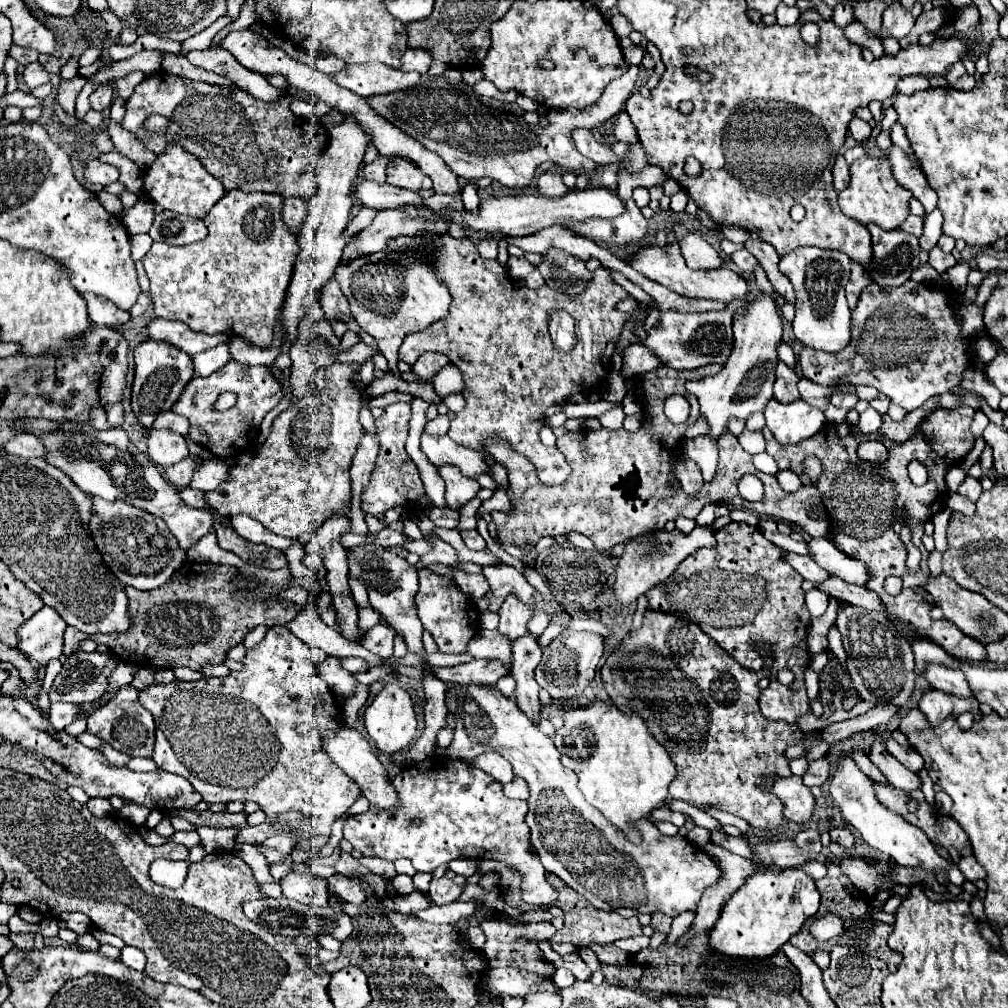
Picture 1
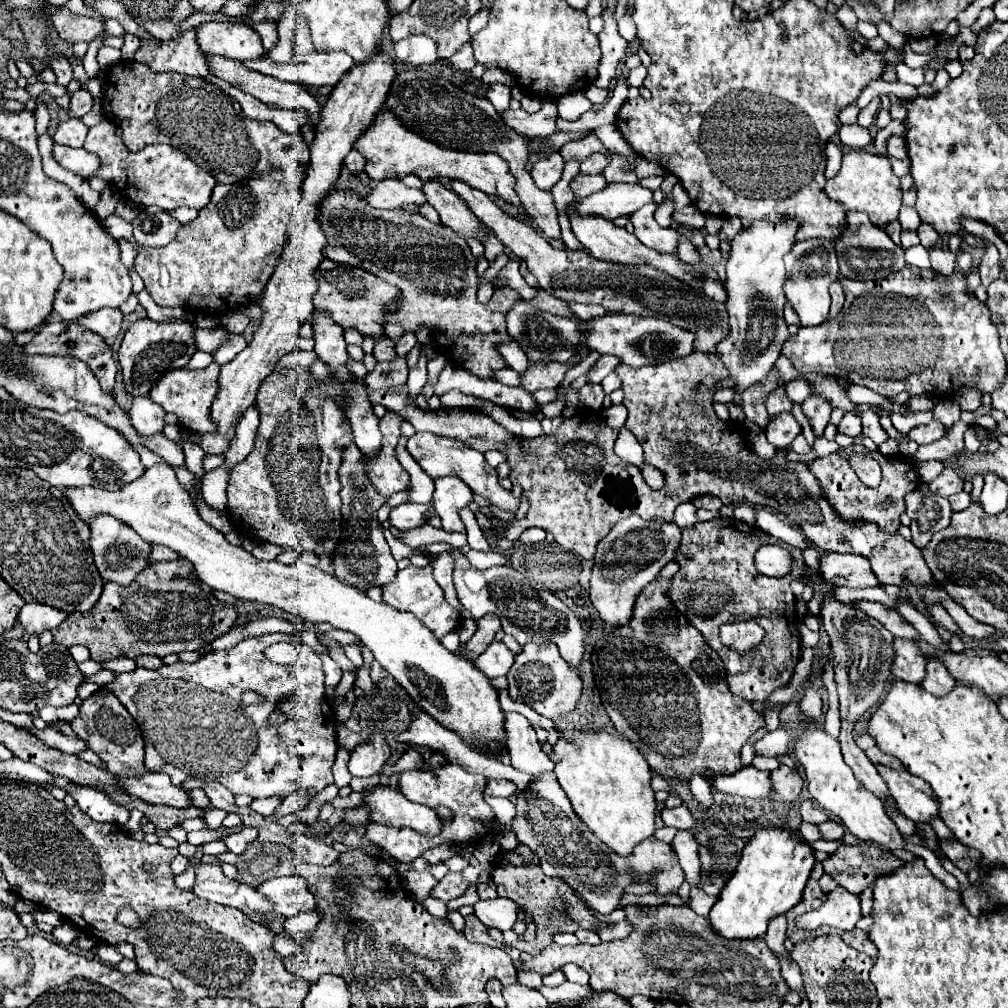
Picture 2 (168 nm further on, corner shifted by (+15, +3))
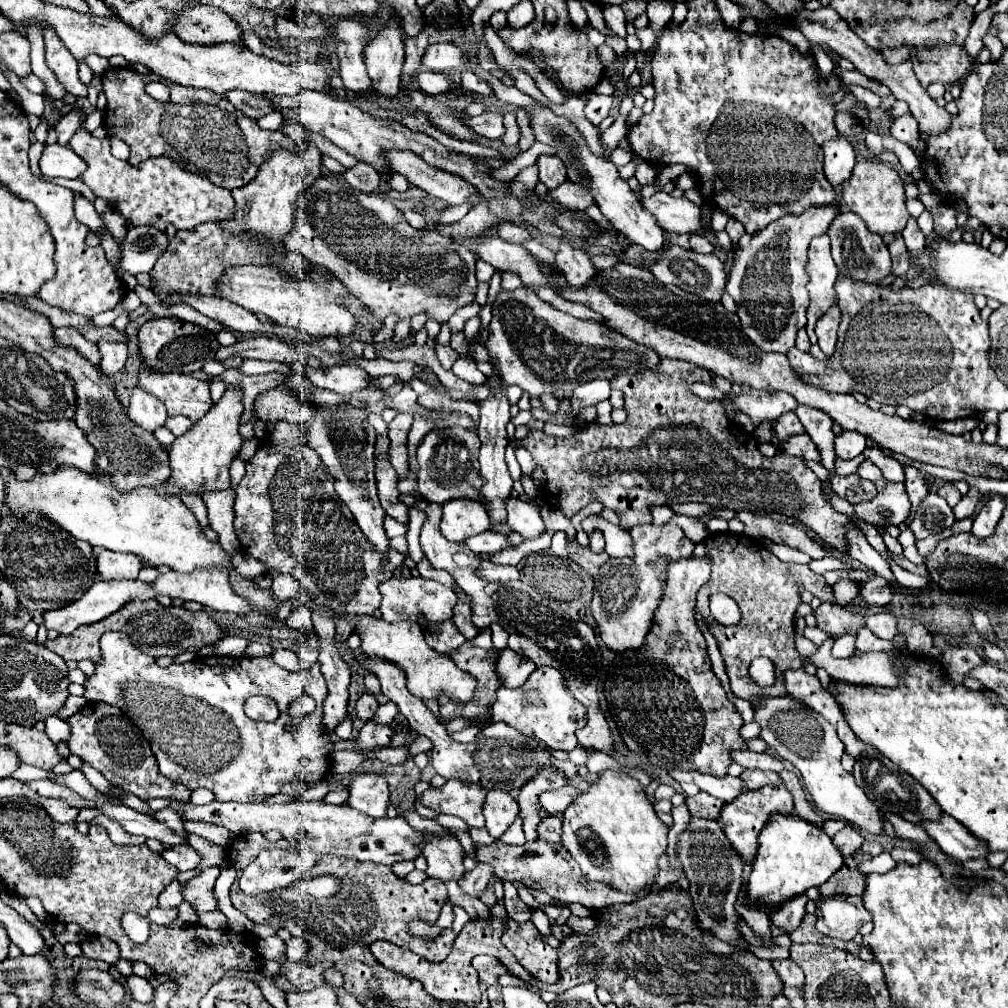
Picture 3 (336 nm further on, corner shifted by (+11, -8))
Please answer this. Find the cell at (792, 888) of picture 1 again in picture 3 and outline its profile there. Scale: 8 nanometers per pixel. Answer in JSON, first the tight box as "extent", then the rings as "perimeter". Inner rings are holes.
{"extent":[746,815,844,917],"perimeter":[[[772,815],[760,831],[756,859],[746,883],[746,905],[762,909],[768,917],[788,899],[804,895],[808,887],[828,881],[844,863],[832,839],[820,829],[794,815]]]}

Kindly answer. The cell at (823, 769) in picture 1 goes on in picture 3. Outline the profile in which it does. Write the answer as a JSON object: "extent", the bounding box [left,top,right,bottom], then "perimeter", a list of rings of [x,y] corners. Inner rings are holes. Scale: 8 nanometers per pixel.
{"extent":[720,785,794,865],"perimeter":[[[766,785],[758,791],[746,791],[746,793],[738,795],[732,803],[722,807],[720,825],[726,833],[726,837],[732,841],[732,847],[736,847],[736,851],[744,857],[746,865],[752,865],[756,847],[758,847],[758,835],[760,835],[762,827],[768,823],[768,819],[772,817],[772,813],[774,815],[794,813],[794,799],[792,799],[792,793],[786,789],[786,785]]]}

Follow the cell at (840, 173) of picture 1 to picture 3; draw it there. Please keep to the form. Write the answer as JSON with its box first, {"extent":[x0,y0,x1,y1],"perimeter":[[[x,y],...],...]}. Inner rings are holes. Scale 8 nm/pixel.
{"extent":[824,137,856,187],"perimeter":[[[836,137],[824,143],[824,173],[834,187],[840,187],[844,181],[850,179],[854,163],[856,151],[848,139]]]}

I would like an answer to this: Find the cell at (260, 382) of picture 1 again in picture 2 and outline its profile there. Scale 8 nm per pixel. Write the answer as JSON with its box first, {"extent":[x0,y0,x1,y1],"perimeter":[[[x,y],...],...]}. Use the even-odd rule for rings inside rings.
{"extent":[150,362,220,432],"perimeter":[[[212,362],[204,370],[192,370],[192,368],[176,368],[172,372],[166,372],[150,390],[150,398],[158,402],[166,412],[174,412],[178,416],[178,424],[196,432],[214,432],[214,424],[210,422],[210,406],[218,392],[218,372],[220,366]]]}

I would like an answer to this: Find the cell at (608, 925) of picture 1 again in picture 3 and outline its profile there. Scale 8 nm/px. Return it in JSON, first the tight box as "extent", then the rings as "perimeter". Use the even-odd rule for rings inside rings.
{"extent":[490,904,560,983],"perimeter":[[[496,904],[490,909],[491,915],[505,919],[508,926],[502,935],[504,947],[514,953],[520,965],[538,981],[556,983],[560,977],[557,949],[544,943],[540,931],[528,921],[518,923],[512,920],[503,905]]]}

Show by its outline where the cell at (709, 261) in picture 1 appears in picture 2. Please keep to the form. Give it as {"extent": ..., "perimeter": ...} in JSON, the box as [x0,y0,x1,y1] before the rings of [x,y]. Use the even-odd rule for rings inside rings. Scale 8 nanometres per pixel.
{"extent":[630,204,680,254],"perimeter":[[[648,204],[630,214],[630,222],[634,224],[634,236],[648,248],[654,248],[656,252],[674,254],[680,234],[674,228],[658,226],[658,222],[654,220],[654,212],[656,204]]]}

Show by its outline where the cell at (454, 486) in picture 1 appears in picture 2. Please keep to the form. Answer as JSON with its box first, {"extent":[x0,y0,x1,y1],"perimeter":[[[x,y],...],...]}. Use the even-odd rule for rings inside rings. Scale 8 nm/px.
{"extent":[434,476,474,532],"perimeter":[[[446,476],[436,480],[434,490],[434,508],[442,518],[442,528],[448,532],[464,532],[464,524],[458,516],[474,500],[474,492],[456,476]]]}

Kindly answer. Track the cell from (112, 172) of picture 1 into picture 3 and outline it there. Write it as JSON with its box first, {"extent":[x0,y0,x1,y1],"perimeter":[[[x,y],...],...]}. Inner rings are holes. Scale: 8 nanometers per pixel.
{"extent":[40,145,88,179],"perimeter":[[[46,145],[40,157],[40,169],[48,177],[80,179],[88,165],[66,145]]]}

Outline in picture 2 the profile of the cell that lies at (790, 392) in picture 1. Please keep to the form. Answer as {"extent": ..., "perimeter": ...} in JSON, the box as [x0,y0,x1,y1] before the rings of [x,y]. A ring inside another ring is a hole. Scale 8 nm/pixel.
{"extent":[766,386,792,416],"perimeter":[[[784,386],[776,388],[776,390],[768,396],[766,408],[768,408],[770,416],[774,416],[774,414],[778,414],[778,412],[790,412],[790,410],[792,410],[792,404],[790,404],[790,400],[788,400],[786,394],[784,394]]]}

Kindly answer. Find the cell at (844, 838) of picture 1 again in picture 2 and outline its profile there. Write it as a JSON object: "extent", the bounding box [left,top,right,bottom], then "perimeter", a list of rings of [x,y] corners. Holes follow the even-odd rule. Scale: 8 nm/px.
{"extent":[820,820,844,840],"perimeter":[[[826,820],[820,824],[820,832],[824,840],[842,840],[844,838],[844,826],[836,820]]]}

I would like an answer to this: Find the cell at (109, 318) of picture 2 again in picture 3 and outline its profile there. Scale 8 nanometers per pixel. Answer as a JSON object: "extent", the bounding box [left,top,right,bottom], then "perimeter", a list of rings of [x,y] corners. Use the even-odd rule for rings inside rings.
{"extent":[98,339,126,375],"perimeter":[[[100,339],[98,341],[98,349],[100,349],[100,355],[102,355],[100,369],[104,373],[114,375],[124,367],[124,361],[126,361],[126,343],[124,341]]]}

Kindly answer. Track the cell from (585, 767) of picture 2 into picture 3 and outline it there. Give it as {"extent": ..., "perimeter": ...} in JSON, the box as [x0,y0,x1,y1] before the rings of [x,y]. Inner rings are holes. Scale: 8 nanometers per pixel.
{"extent":[562,769,668,893],"perimeter":[[[612,769],[600,771],[598,781],[592,783],[588,789],[584,789],[576,797],[576,803],[570,803],[570,807],[564,811],[562,829],[564,829],[562,833],[564,847],[576,859],[586,877],[594,881],[612,883],[616,889],[624,893],[638,893],[644,885],[654,883],[654,877],[658,873],[658,857],[666,851],[668,845],[666,841],[668,827],[658,819],[652,803],[646,799],[646,791],[640,785],[640,781],[624,771],[612,771]]]}

